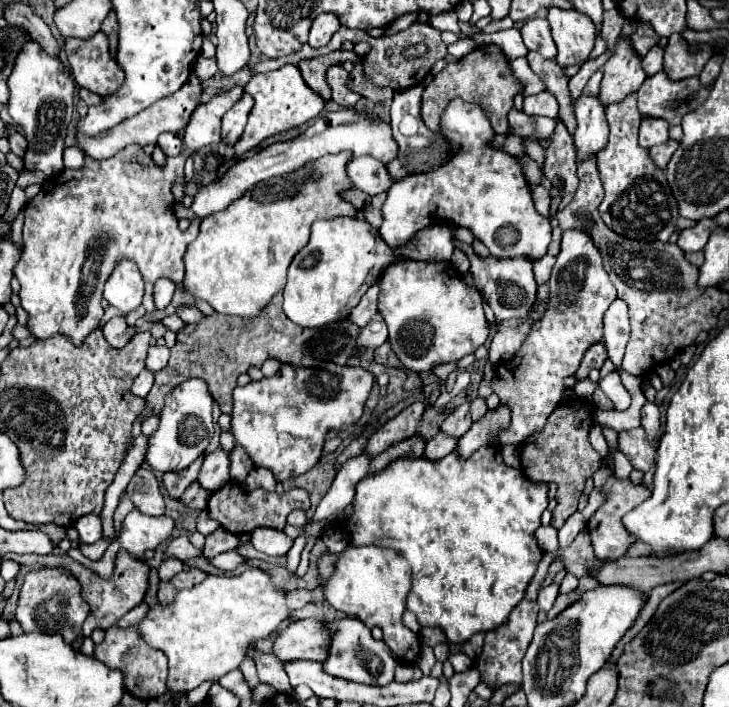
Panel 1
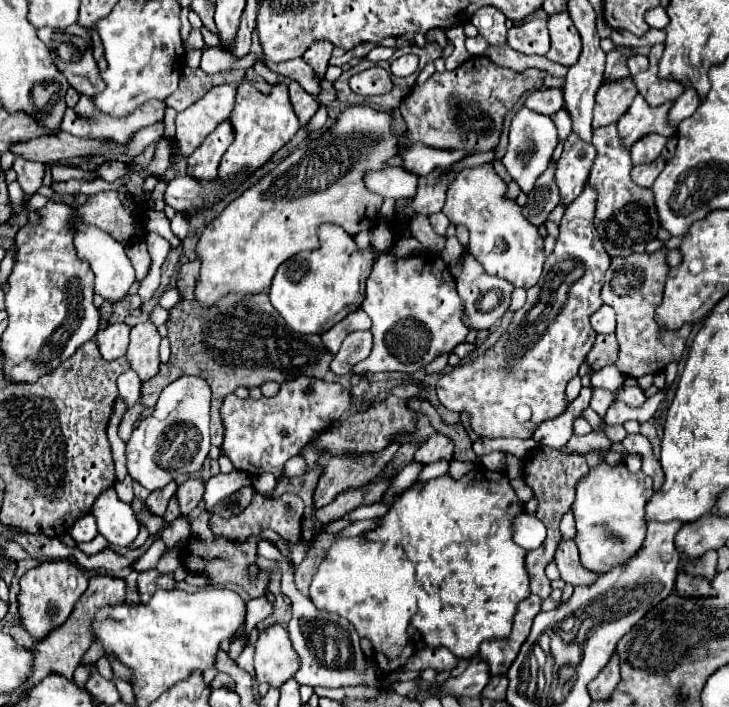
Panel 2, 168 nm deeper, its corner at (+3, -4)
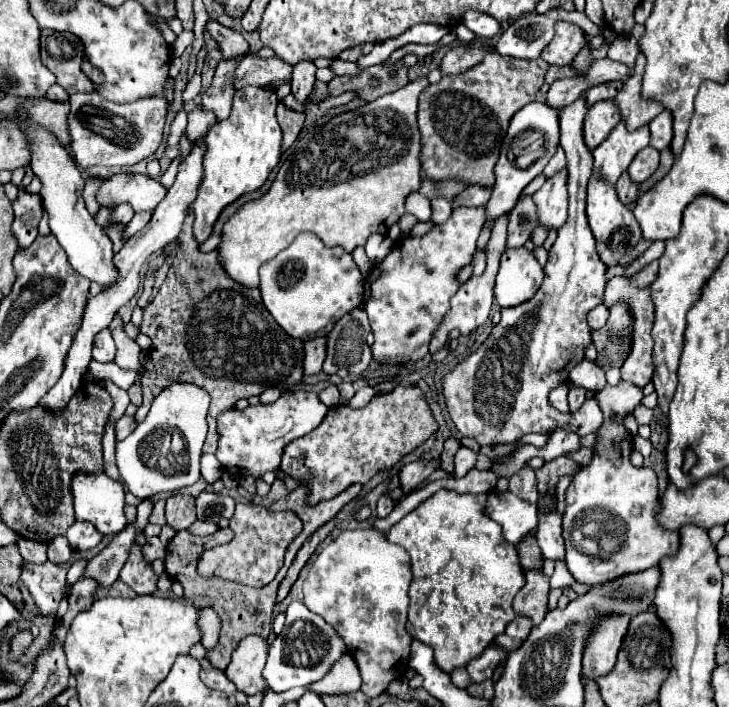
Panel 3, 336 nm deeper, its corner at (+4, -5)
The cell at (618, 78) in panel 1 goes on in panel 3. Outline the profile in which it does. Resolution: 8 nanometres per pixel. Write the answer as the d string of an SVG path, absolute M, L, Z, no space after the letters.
M601 101L589 107L589 115L585 117L585 143L589 149L595 149L621 121L621 111L615 101Z

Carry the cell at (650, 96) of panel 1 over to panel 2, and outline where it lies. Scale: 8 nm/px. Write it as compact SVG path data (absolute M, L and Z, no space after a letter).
M638 94L628 108L628 112L618 120L618 136L622 136L622 144L630 150L634 142L644 138L646 134L672 136L674 128L666 124L666 114L672 104L662 104L658 108L650 108L648 102Z

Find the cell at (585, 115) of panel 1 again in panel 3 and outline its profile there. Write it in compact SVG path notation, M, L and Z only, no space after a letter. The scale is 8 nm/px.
M567 169L557 171L547 183L533 195L539 211L539 223L549 229L559 229L567 219Z

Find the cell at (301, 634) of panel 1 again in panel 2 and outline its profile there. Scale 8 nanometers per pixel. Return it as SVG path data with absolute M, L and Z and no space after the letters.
M272 624L260 632L254 644L254 678L268 686L282 686L294 676L300 660L284 626Z

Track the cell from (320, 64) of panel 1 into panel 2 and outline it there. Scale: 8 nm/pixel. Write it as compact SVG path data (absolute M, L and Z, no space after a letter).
M290 82L288 90L290 90L290 104L294 106L294 114L298 114L300 126L306 126L310 118L316 114L320 104L312 98L312 94L304 92L298 82Z

